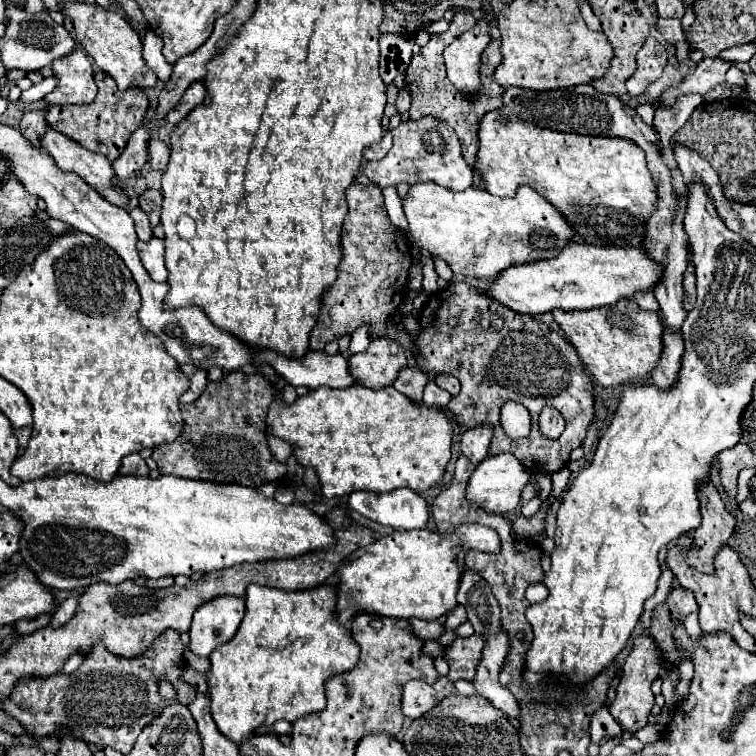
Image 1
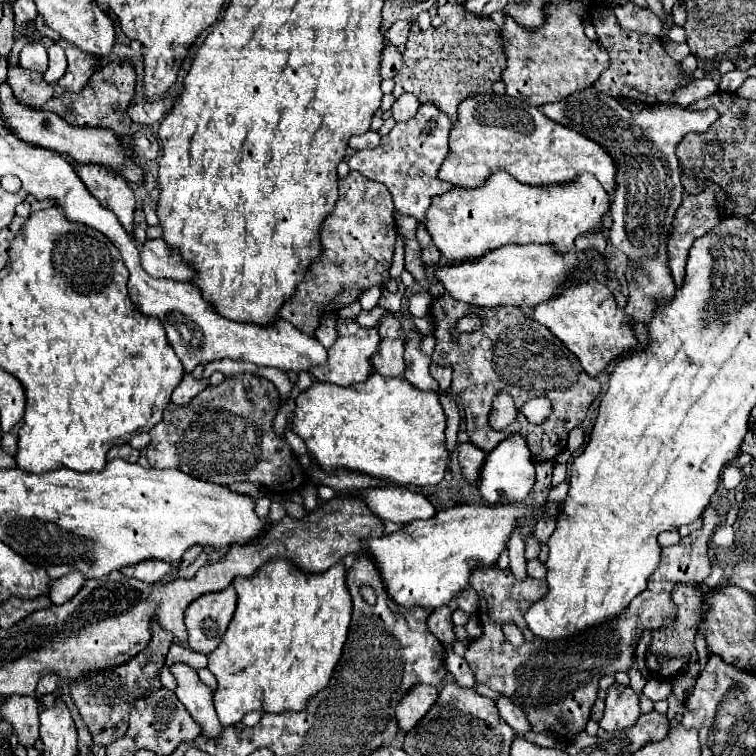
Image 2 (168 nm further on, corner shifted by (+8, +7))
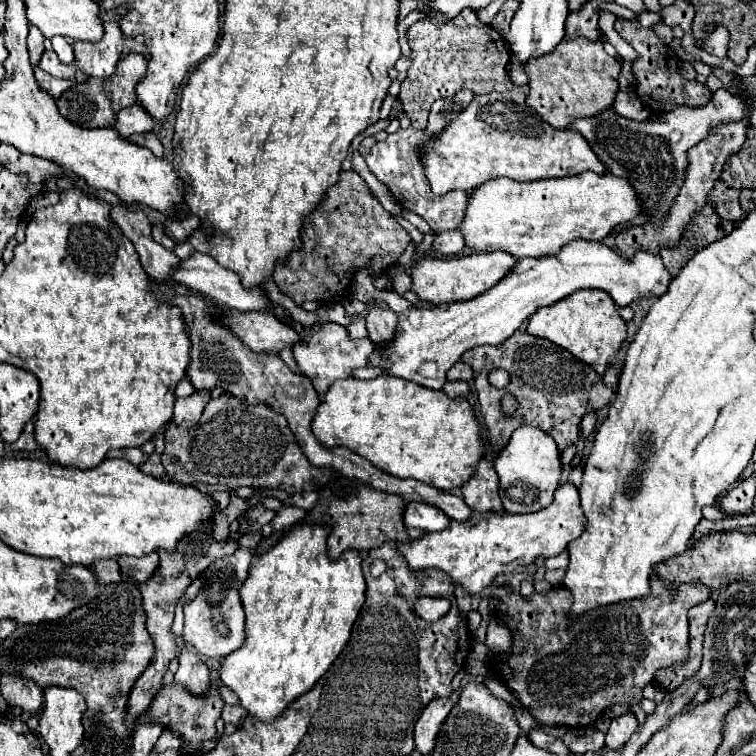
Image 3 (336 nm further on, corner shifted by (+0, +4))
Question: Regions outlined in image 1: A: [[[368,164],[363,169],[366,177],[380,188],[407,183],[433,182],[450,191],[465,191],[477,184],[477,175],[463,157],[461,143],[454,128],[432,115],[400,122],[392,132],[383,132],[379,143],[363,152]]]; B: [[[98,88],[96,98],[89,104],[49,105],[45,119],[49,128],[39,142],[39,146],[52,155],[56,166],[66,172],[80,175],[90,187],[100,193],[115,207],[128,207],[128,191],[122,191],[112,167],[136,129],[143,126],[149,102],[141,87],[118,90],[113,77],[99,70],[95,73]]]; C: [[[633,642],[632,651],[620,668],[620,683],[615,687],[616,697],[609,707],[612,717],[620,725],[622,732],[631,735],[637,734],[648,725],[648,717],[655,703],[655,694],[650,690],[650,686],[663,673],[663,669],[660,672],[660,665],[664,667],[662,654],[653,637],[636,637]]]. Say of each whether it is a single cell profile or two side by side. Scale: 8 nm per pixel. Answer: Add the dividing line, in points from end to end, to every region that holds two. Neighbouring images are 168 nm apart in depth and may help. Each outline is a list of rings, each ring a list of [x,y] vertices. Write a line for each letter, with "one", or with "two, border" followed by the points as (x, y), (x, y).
A: two, border (391, 132), (392, 143), (386, 154), (379, 159), (368, 161)
B: two, border (49, 128), (65, 134), (93, 152), (100, 152), (111, 162)
C: one

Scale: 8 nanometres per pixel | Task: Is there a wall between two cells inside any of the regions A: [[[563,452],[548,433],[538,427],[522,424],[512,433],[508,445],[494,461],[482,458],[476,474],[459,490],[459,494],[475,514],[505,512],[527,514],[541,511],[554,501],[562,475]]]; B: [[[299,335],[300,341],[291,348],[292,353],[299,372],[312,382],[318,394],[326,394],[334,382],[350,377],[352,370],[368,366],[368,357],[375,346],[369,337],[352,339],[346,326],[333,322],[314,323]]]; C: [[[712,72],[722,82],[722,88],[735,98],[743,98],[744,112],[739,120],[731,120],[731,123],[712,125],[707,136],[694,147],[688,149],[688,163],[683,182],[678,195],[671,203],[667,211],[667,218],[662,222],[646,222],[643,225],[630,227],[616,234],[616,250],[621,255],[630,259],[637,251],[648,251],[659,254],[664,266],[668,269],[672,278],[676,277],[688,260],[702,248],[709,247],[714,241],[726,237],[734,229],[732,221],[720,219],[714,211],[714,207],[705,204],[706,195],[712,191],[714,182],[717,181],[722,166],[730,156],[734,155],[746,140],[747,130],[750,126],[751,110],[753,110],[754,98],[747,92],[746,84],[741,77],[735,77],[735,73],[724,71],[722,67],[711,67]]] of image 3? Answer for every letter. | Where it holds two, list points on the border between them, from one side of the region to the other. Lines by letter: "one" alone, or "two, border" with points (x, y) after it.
A: two, border (493, 461), (493, 469), (498, 477), (498, 494), (505, 511)
B: one
C: two, border (705, 204), (691, 216), (677, 242), (672, 246), (663, 245), (659, 254)

